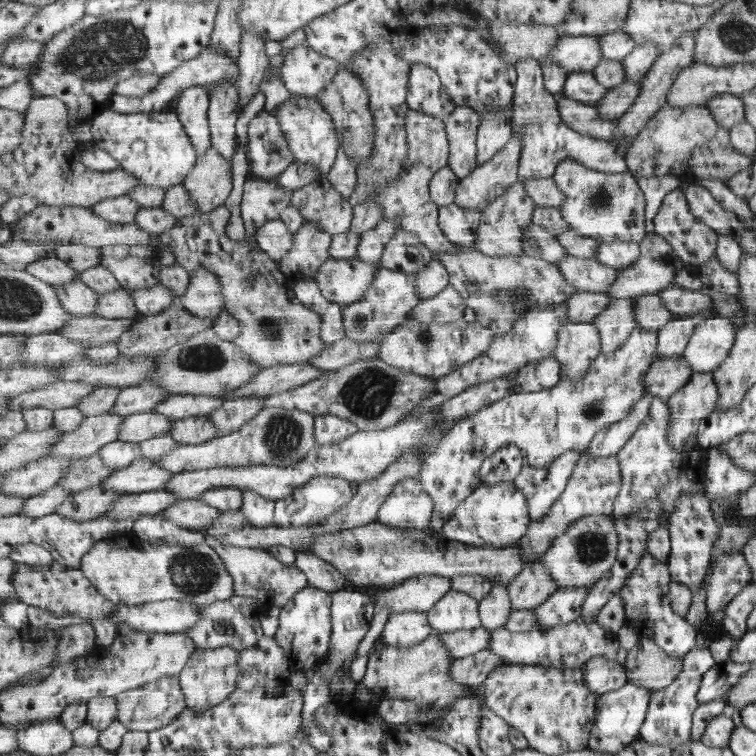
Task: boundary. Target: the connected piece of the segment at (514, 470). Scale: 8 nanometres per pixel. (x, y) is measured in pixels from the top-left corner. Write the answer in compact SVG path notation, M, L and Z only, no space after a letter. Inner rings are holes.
M511 443L485 459L480 468L482 482L498 485L505 481L515 481L526 462L525 454Z

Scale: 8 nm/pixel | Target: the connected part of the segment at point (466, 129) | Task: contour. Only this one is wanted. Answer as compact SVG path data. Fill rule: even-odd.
M458 106L446 121L450 139L450 167L459 180L468 178L477 168L478 128L482 119L471 107Z

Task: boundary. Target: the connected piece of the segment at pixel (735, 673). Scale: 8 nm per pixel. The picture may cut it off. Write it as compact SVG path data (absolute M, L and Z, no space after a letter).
M728 660L723 663L717 663L704 676L698 692L698 701L701 704L706 704L723 699L724 695L731 690L731 687L753 666L754 664L747 662L735 664L735 662L729 662Z

